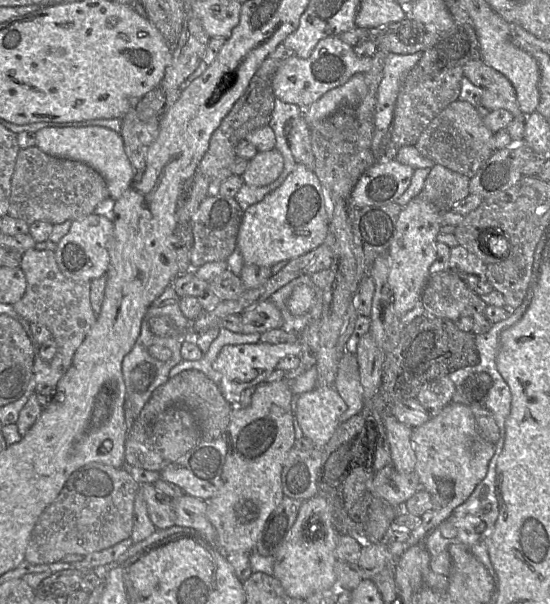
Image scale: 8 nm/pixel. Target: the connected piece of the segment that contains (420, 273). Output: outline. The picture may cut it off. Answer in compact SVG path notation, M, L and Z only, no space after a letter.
M417 196L402 207L399 214L387 252L390 259L388 282L394 294L394 311L398 318L415 307L431 276L429 269L436 260L437 235L442 227L442 212Z

